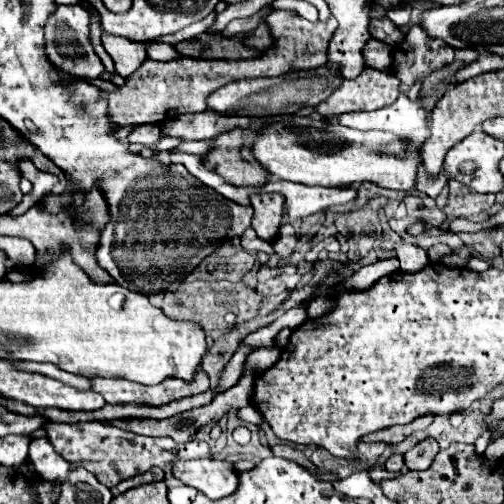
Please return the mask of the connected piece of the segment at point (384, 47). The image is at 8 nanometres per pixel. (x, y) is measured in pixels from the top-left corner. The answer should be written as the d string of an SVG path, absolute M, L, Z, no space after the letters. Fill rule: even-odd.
M369 40L363 48L367 66L377 68L377 70L389 70L393 62L393 48L381 40Z

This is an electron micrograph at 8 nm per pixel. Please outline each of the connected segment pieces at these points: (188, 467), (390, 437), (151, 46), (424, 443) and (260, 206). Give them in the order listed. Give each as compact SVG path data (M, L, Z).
M179 460L173 464L173 476L217 500L237 488L237 472L221 460Z
M413 424L409 426L393 426L393 428L383 428L379 432L373 432L361 440L365 442L385 442L385 444L399 444L413 432Z
M145 42L145 50L151 60L159 60L159 62L167 62L179 56L173 46L163 44L163 42Z
M425 438L403 454L405 456L405 466L409 470L425 470L433 464L437 452L439 452L437 440L435 438Z
M253 194L251 206L255 208L253 214L253 230L257 236L269 244L275 242L279 234L281 214L283 214L283 196L279 194Z

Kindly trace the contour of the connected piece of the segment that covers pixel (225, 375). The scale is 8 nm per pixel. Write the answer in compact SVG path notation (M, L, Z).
M241 348L241 350L237 350L231 356L231 360L225 364L225 368L221 372L221 378L219 378L219 384L217 384L217 392L229 390L241 378L241 374L243 374L243 362L245 362L245 358L247 358L249 352L251 352L251 348Z

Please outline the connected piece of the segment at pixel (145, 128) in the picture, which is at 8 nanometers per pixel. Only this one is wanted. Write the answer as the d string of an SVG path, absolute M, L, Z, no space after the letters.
M150 124L135 126L129 134L128 140L132 144L147 146L152 151L155 149L171 151L181 143L181 140L177 140L176 138L163 138L159 136L158 126Z

